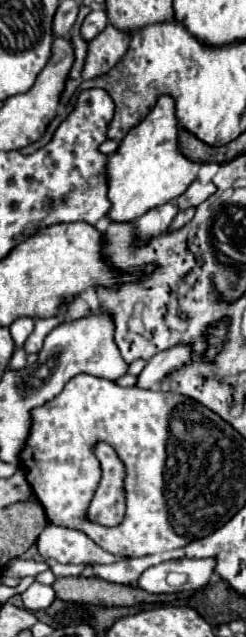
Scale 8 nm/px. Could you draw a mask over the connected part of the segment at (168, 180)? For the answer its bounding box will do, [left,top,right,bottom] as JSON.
[107,95,199,221]

